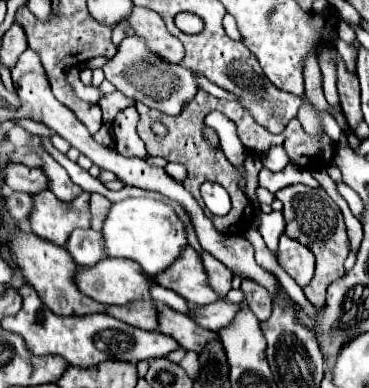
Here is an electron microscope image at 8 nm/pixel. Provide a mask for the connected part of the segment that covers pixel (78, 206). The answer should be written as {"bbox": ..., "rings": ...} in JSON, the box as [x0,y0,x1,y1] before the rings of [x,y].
{"bbox":[30,191,90,245],"rings":[[[52,191],[38,193],[38,195],[34,195],[34,209],[30,213],[32,231],[38,237],[42,237],[42,239],[48,239],[48,241],[52,241],[56,245],[64,245],[74,229],[90,229],[90,209],[88,209],[88,203],[90,203],[90,193],[82,193],[72,203],[60,201]]]}

